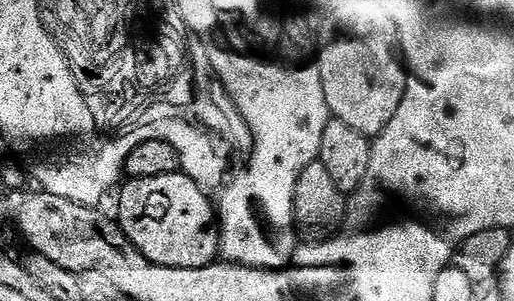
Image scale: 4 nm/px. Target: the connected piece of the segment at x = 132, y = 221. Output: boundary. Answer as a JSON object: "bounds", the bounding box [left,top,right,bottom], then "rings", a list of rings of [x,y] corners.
{"bounds":[115,171,221,269],"rings":[[[178,171],[171,175],[155,175],[151,179],[129,179],[120,186],[119,194],[121,198],[117,201],[117,213],[115,212],[115,220],[120,225],[121,230],[127,235],[127,239],[131,239],[131,243],[147,258],[151,263],[155,263],[159,267],[171,267],[172,269],[198,269],[199,267],[207,267],[214,264],[218,260],[221,252],[221,234],[219,232],[218,222],[215,220],[215,205],[211,200],[210,194],[206,192],[202,185],[195,179],[191,179],[189,174],[184,171]]]}

